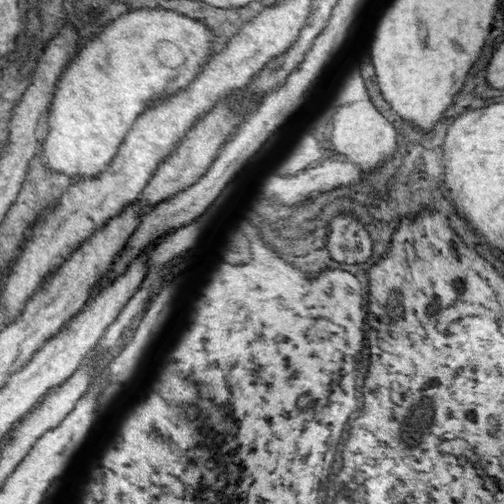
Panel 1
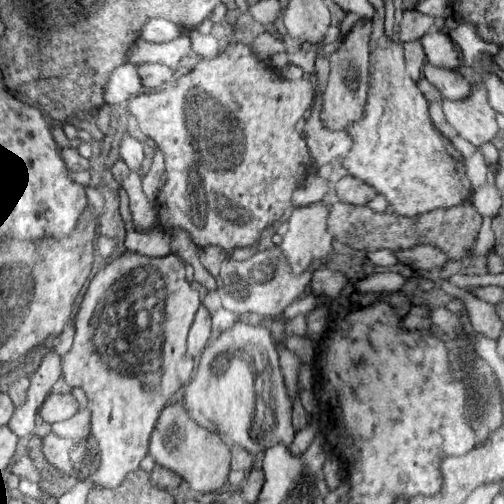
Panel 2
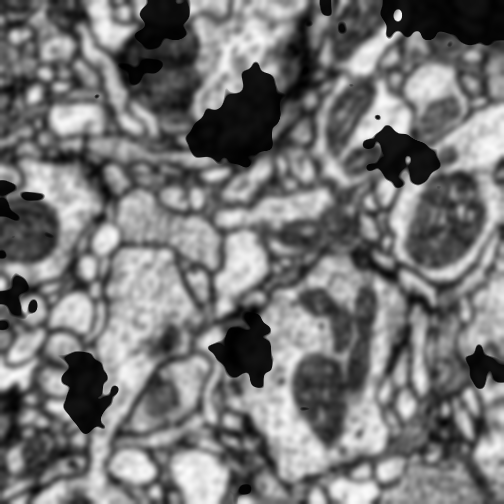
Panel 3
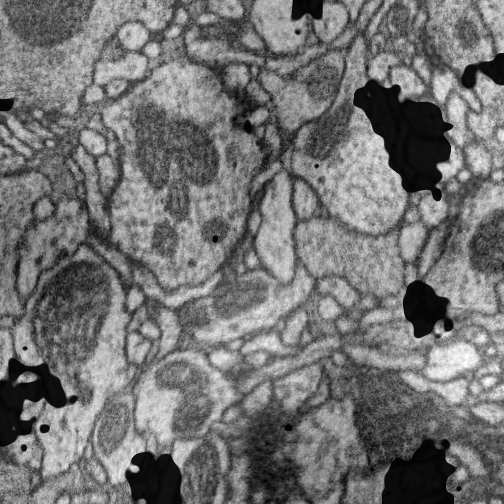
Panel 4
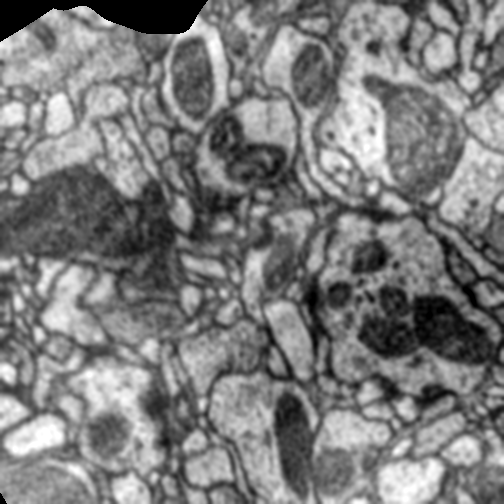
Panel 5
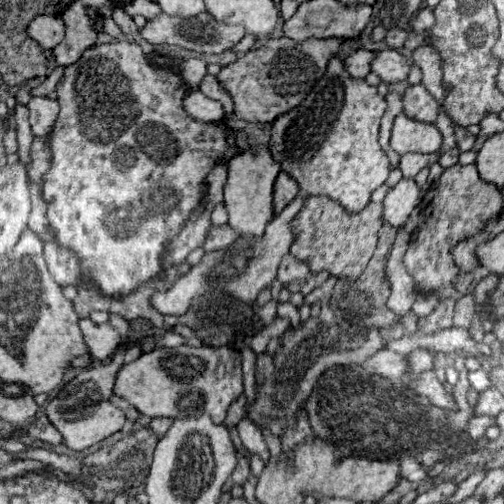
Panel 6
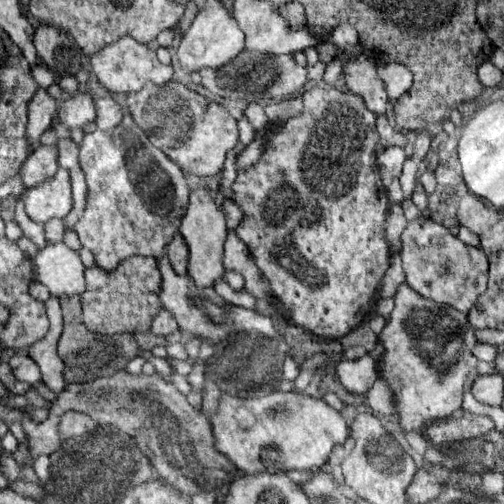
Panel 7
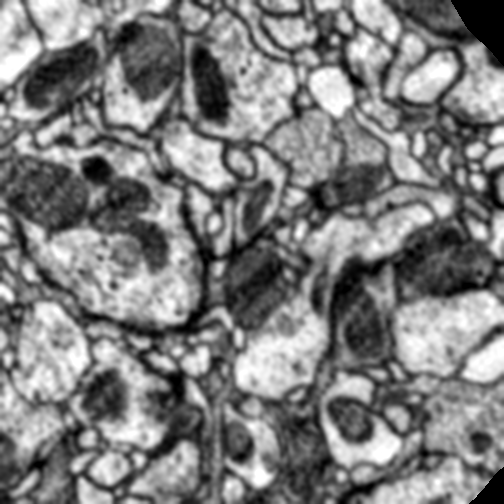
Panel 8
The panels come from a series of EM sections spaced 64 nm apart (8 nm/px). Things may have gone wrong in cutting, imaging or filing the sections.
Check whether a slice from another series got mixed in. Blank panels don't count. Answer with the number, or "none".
1

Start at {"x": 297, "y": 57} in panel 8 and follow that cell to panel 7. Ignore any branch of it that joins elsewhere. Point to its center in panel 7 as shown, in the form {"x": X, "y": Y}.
{"x": 53, "y": 230}

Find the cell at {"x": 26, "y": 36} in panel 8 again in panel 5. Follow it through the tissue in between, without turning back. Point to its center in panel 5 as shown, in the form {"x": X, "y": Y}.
{"x": 465, "y": 450}

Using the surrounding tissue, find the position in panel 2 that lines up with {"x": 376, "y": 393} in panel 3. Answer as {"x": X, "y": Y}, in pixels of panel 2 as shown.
{"x": 166, "y": 148}

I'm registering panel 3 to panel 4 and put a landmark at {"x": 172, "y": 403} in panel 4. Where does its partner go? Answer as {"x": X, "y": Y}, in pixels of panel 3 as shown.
{"x": 359, "y": 125}

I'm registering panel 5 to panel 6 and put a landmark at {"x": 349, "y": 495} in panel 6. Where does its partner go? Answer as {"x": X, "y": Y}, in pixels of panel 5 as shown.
{"x": 57, "y": 140}

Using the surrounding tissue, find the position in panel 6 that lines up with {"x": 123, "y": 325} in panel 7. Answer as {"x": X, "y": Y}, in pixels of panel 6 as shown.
{"x": 331, "y": 263}

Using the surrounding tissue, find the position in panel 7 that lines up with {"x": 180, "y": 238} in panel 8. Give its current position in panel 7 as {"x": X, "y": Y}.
{"x": 269, "y": 272}

